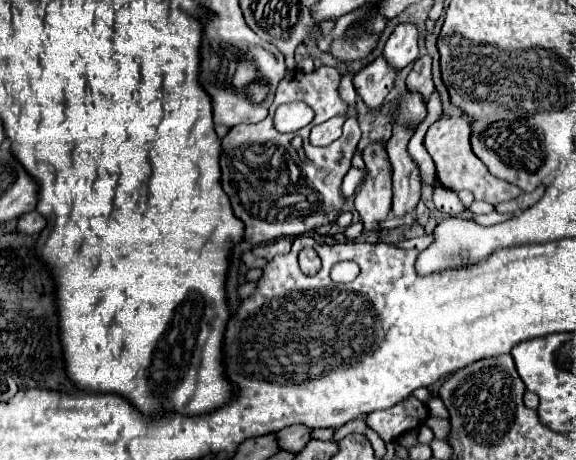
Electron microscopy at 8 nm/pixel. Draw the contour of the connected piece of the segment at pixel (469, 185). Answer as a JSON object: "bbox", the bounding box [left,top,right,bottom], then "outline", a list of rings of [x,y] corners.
{"bbox":[425,118,521,206],"outline":[[[441,118],[433,126],[429,126],[425,134],[425,148],[433,156],[435,166],[437,166],[437,180],[441,182],[443,188],[459,192],[459,190],[469,190],[473,192],[475,200],[485,200],[493,206],[513,200],[521,194],[517,186],[511,186],[511,182],[503,182],[501,178],[495,178],[487,166],[475,156],[471,150],[471,124],[465,118]]]}

